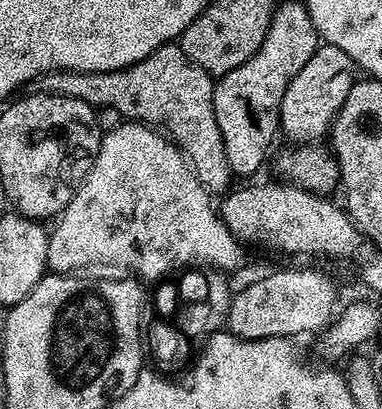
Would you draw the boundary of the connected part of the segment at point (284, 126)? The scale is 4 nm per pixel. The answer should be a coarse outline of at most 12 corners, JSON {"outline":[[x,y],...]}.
{"outline":[[320,44],[293,76],[279,124],[295,144],[335,123],[355,62]]}

